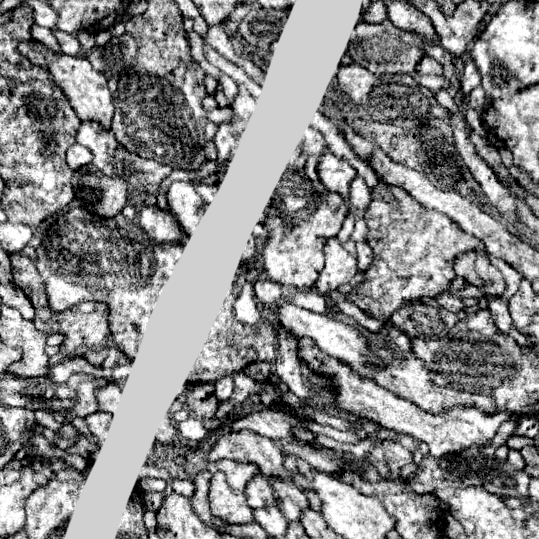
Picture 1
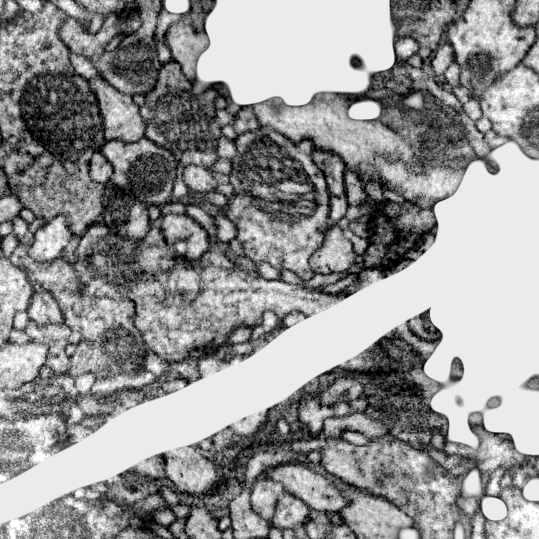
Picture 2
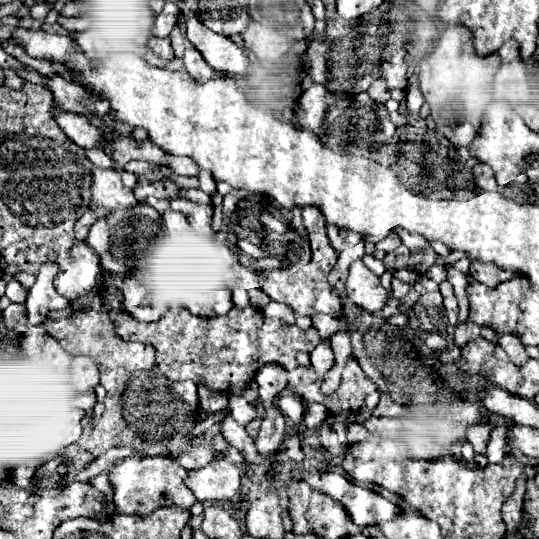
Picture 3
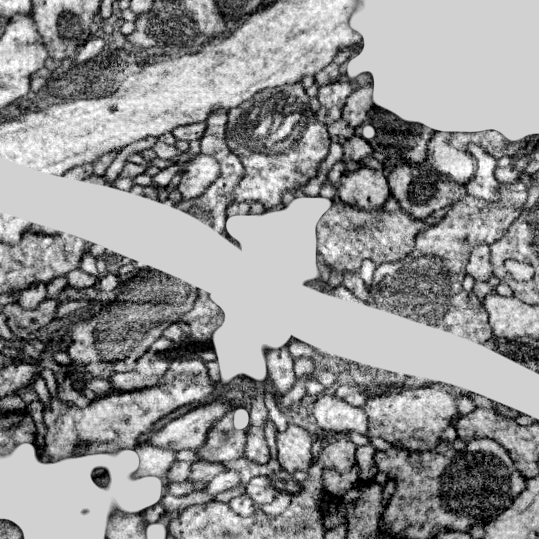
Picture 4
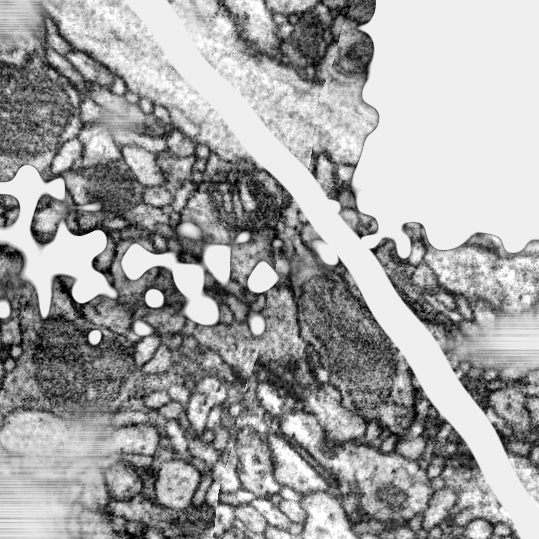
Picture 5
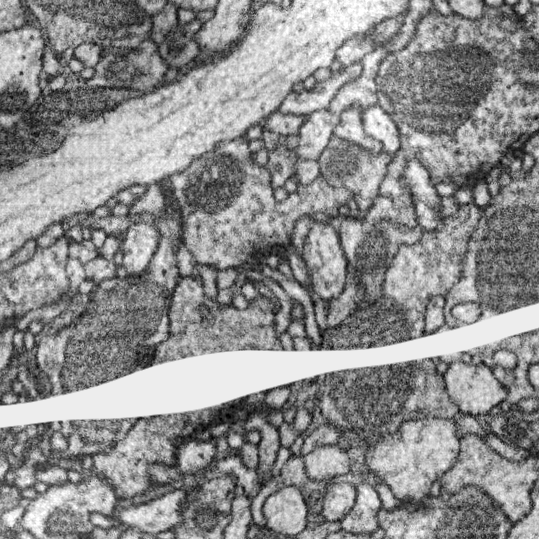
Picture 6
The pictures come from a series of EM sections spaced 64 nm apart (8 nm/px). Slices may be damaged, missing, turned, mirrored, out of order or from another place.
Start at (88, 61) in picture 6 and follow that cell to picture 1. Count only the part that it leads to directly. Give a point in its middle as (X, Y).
(427, 67)

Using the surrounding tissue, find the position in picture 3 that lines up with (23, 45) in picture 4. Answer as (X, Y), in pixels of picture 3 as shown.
(501, 136)

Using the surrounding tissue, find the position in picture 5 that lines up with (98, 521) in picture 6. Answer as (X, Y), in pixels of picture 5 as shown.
(356, 494)

